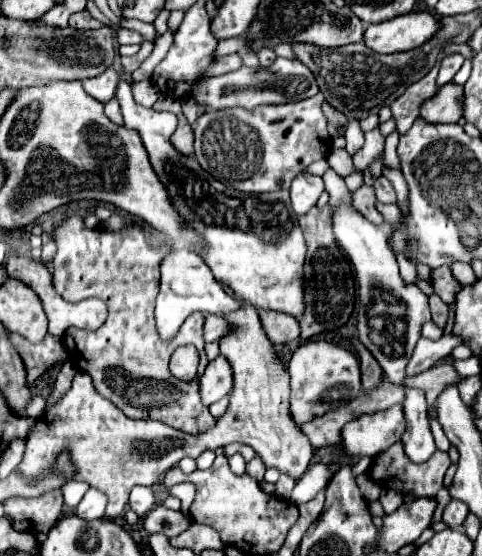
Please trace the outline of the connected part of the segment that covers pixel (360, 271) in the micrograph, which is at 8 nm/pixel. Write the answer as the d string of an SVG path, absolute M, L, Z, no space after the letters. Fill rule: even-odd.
M333 168L323 174L325 190L329 192L329 206L333 216L333 234L339 246L347 252L349 260L357 272L357 332L365 348L377 358L387 378L395 384L401 384L405 378L405 364L421 336L421 326L431 320L427 296L415 286L407 284L399 276L393 248L389 244L387 232L381 226L375 226L363 214L351 206L351 192L345 186L343 176ZM397 320L405 320L405 328L395 328Z

